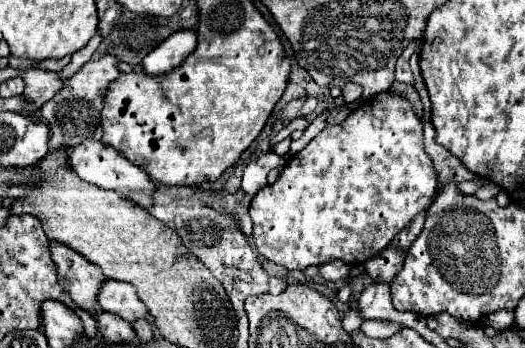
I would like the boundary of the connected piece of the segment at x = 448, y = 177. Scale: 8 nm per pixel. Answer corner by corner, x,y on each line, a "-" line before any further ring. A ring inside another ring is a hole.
424,122
424,144
426,144
428,156
432,158
436,174
438,174
438,188
436,188
438,192
448,182
456,180
456,184
458,184
458,182
476,178
466,166
462,166
462,162
456,156
452,156
444,146
434,142
434,128
432,128
430,122

